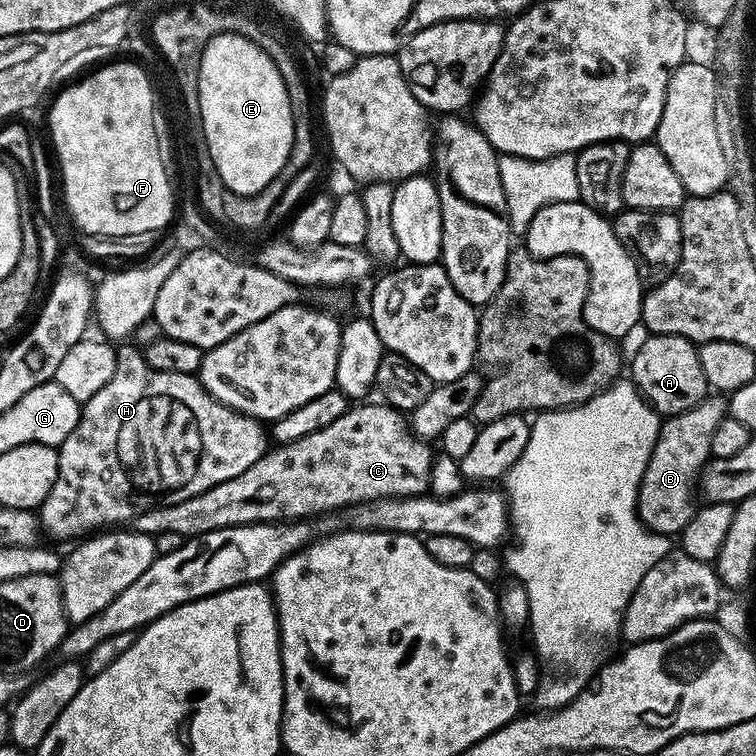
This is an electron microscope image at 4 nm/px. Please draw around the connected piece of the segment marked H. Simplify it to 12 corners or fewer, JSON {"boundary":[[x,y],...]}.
{"boundary":[[135,343],[59,445],[56,540],[186,502],[265,425]]}

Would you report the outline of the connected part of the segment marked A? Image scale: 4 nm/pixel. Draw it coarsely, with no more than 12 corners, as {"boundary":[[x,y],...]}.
{"boundary":[[648,334],[630,379],[664,418],[709,395],[697,345]]}

